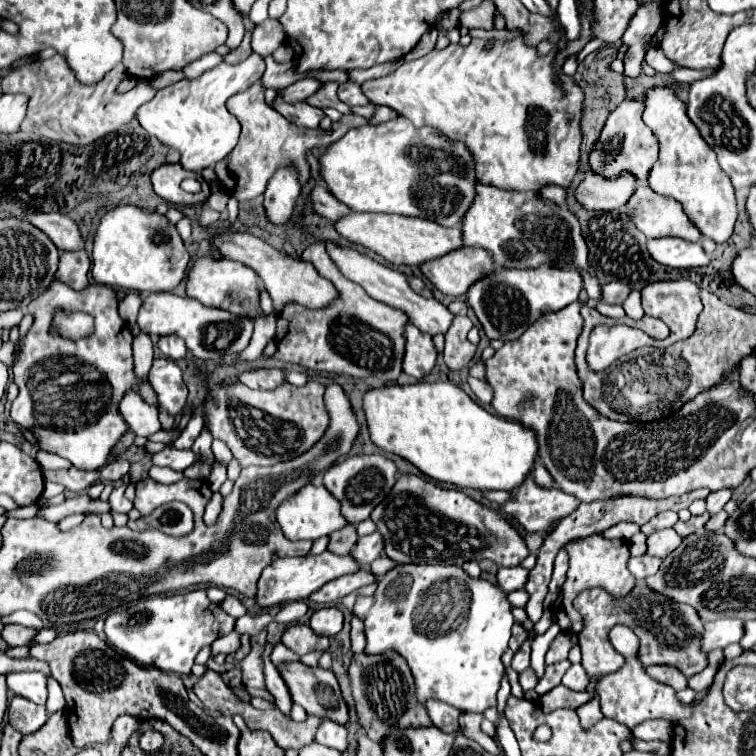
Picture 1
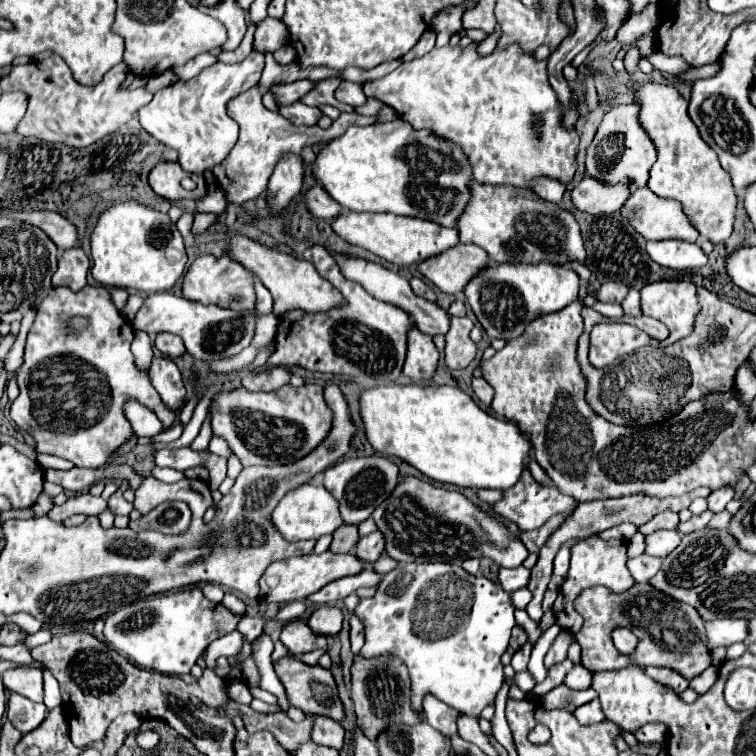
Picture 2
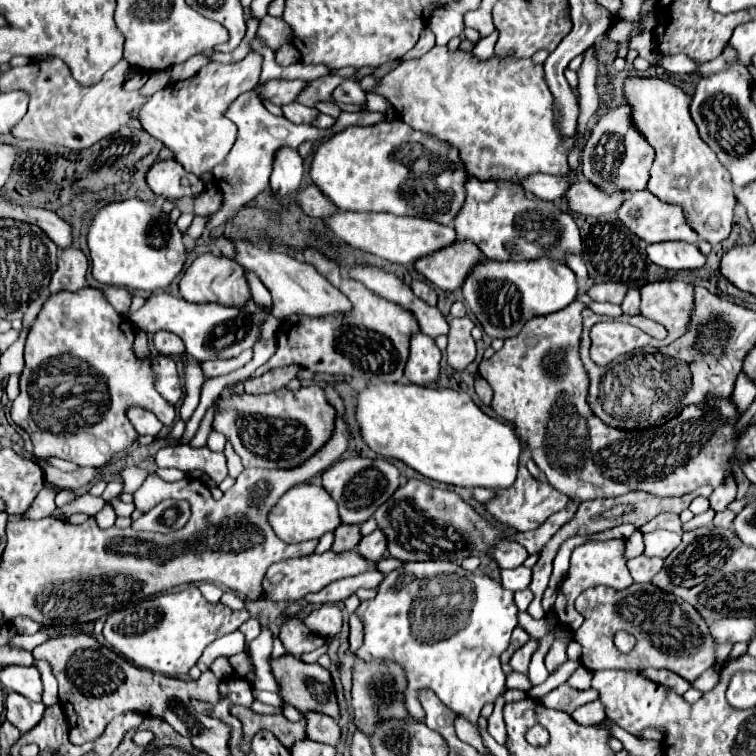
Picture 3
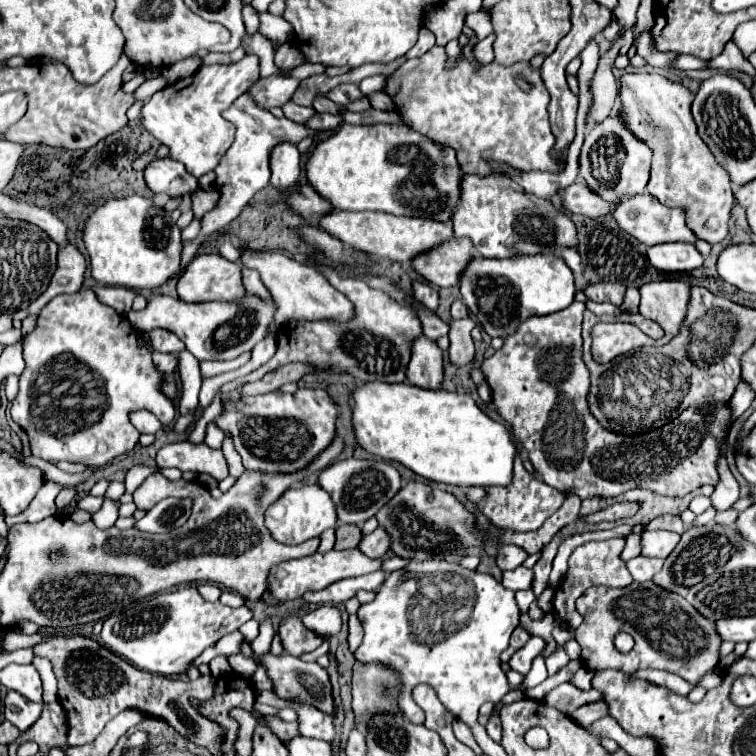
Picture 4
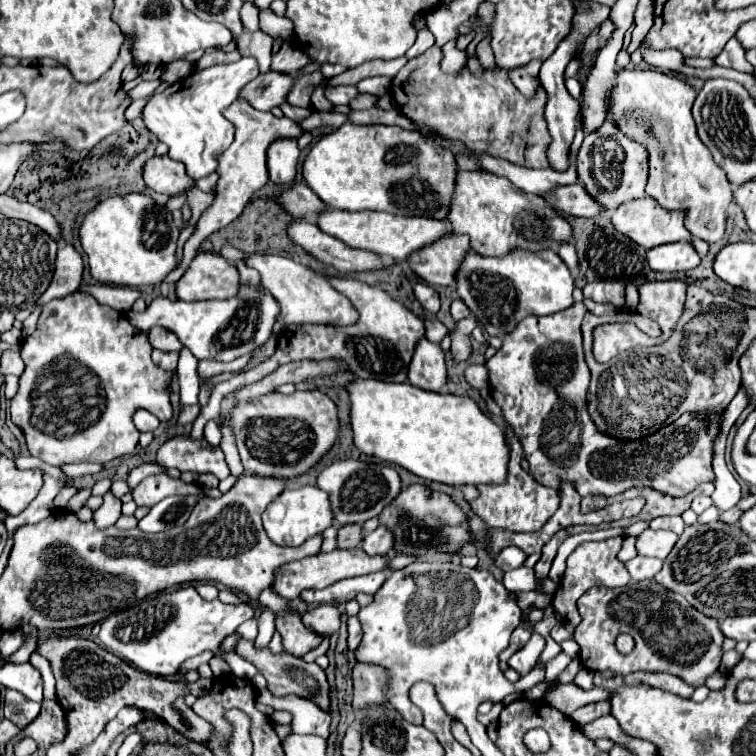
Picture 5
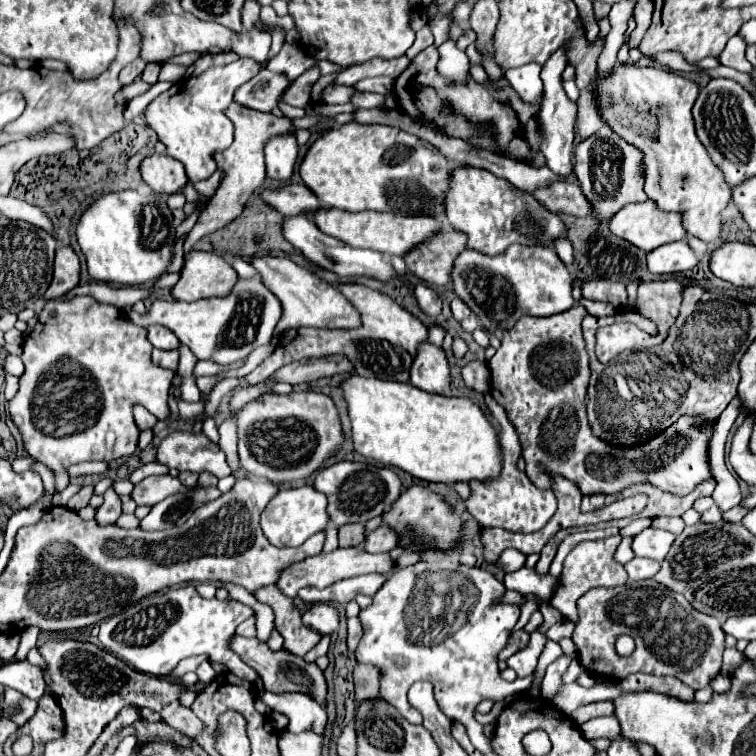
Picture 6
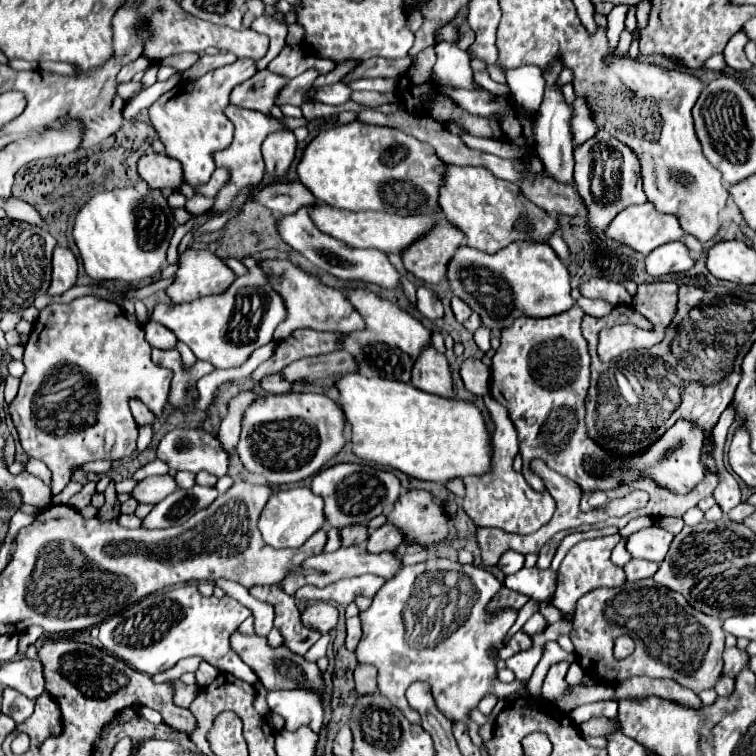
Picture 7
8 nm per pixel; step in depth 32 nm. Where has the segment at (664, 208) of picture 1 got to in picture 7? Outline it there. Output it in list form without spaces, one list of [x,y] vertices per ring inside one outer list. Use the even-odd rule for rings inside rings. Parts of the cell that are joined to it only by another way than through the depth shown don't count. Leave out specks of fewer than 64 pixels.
[[[646,202],[620,212],[608,226],[606,236],[610,240],[620,240],[620,244],[628,244],[628,248],[634,252],[648,256],[654,248],[680,240],[684,230],[680,228],[676,216],[662,214],[650,202]]]

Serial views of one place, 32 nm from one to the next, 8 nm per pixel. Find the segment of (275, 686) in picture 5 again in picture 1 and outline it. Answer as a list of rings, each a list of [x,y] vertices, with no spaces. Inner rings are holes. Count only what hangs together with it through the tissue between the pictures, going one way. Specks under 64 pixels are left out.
[[[286,662],[286,664],[278,666],[278,672],[280,672],[282,680],[286,682],[290,698],[292,698],[294,704],[302,706],[310,716],[328,718],[328,720],[336,720],[338,724],[346,724],[348,708],[346,708],[346,704],[342,700],[340,686],[338,686],[336,676],[332,674],[332,670],[324,670],[320,666],[310,668],[306,664],[302,664],[302,662]]]

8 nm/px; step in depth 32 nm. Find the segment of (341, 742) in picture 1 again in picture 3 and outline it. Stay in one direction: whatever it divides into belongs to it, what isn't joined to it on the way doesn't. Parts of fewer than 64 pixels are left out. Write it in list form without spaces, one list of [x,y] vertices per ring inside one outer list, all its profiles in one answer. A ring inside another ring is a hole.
[[[302,712],[302,720],[306,722],[306,736],[310,740],[320,740],[330,746],[336,746],[340,738],[340,730],[334,718],[324,716],[322,712]]]

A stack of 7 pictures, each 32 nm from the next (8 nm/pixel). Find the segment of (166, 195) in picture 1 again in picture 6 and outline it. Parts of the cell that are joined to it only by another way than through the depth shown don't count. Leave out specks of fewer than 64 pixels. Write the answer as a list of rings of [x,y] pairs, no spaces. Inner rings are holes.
[[[166,154],[146,156],[140,162],[140,174],[144,182],[154,192],[160,192],[160,194],[176,194],[188,182],[184,174],[184,166]]]

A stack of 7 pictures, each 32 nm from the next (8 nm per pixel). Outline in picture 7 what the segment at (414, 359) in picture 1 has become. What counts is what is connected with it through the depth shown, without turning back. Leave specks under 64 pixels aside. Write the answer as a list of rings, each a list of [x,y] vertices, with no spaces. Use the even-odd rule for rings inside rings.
[[[432,346],[428,350],[424,350],[420,360],[416,360],[416,364],[412,368],[412,384],[418,390],[424,390],[428,394],[454,398],[452,374],[450,374],[446,356],[438,354]]]

